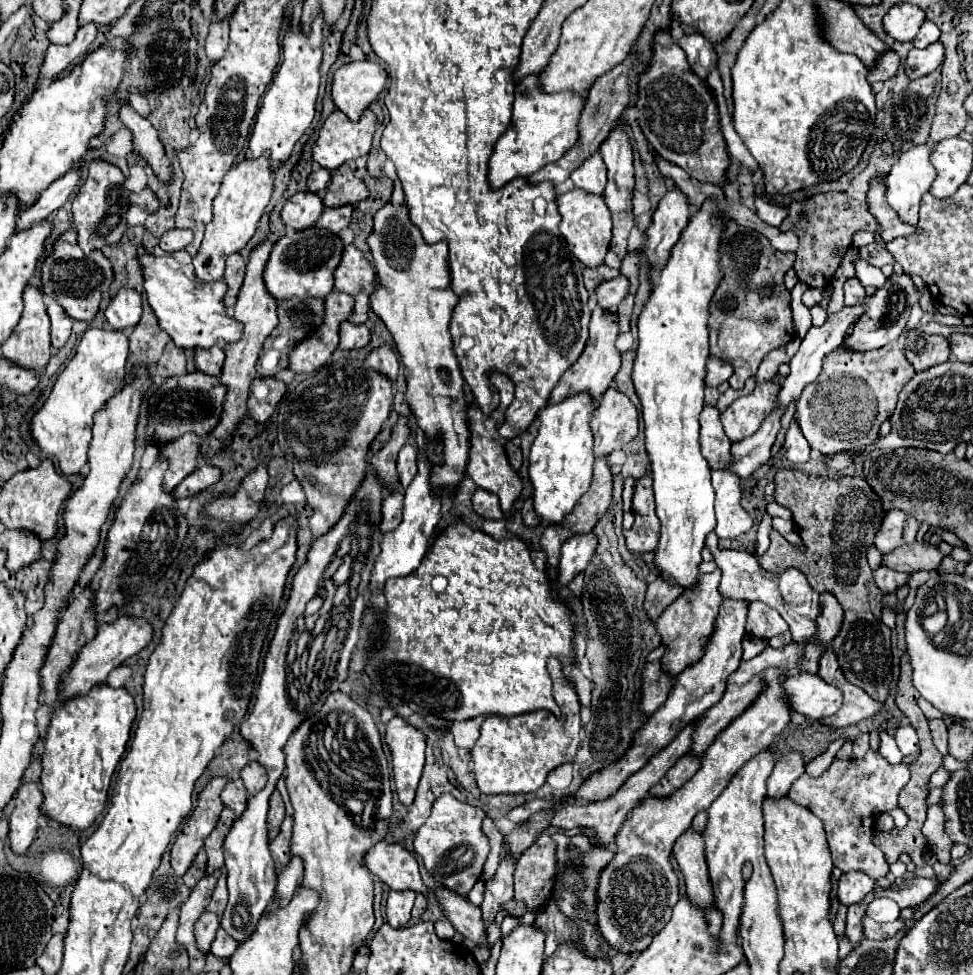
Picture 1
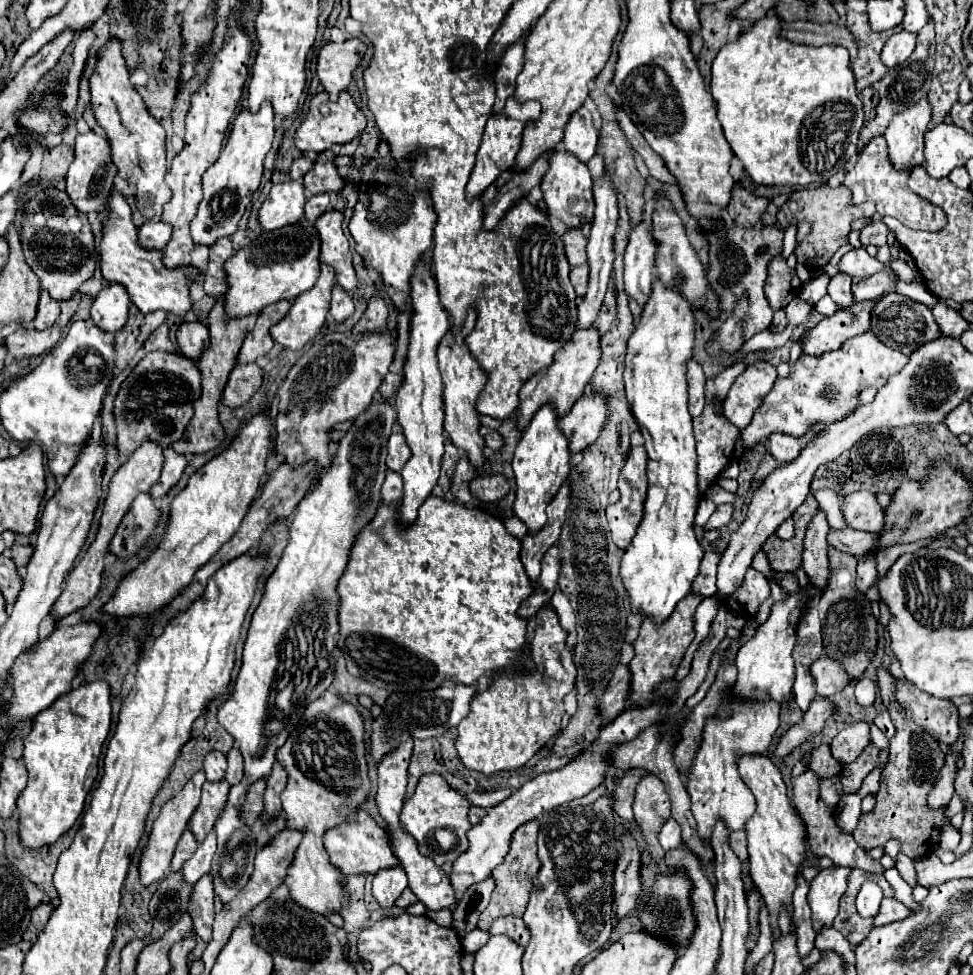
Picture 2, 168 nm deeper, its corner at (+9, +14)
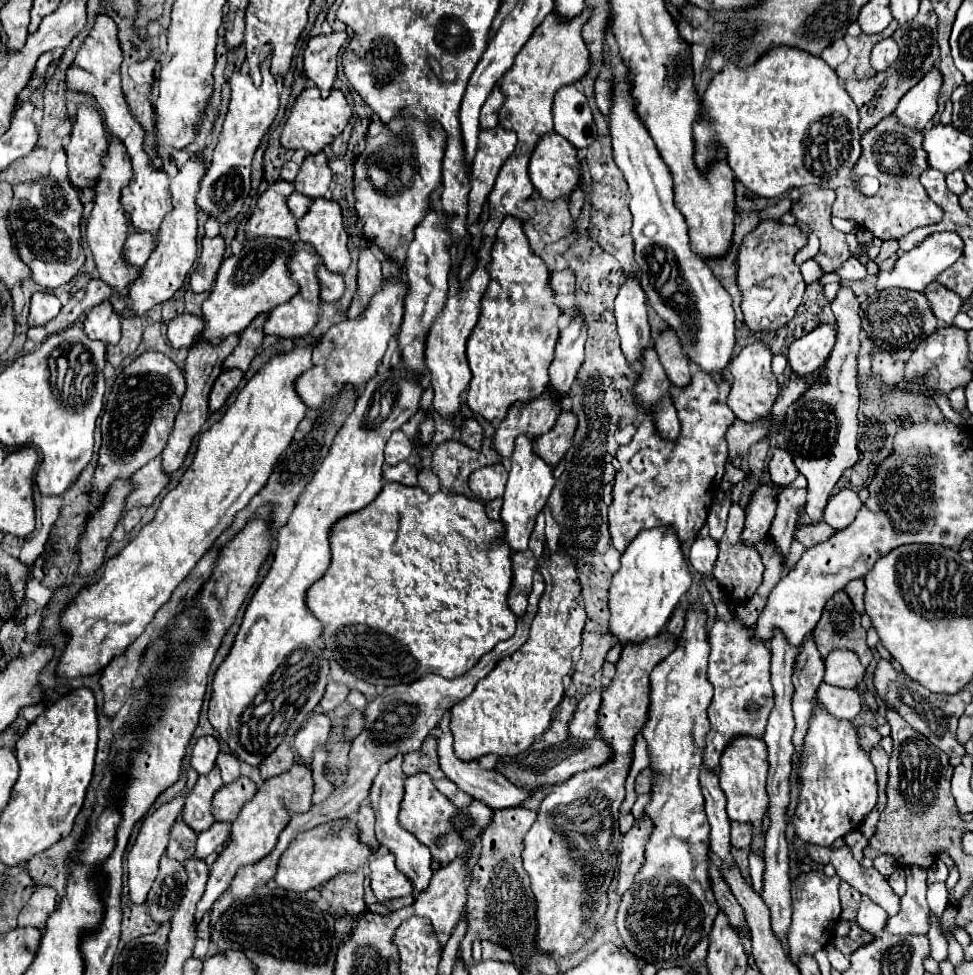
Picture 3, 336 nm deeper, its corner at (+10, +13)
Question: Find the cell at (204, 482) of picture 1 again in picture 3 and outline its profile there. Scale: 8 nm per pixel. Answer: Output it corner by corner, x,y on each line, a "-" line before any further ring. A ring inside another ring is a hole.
156,457
140,471
136,471
132,481
134,481
134,489
126,497
124,511
130,511
132,507
150,507
170,479
160,467
160,457

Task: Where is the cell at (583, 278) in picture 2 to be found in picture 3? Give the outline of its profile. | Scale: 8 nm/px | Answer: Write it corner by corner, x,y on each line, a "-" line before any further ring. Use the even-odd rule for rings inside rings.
570,269
550,271
550,283
548,283
548,287
552,287
552,291
556,295
574,293
574,273

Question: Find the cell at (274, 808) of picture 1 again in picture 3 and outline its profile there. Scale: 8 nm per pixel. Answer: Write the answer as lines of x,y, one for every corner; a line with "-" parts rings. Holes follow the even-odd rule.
240,777
234,783
222,785
220,791
212,797
212,815
216,821
226,821
232,823
238,817
240,807
254,797
256,793
256,783
250,781
248,777

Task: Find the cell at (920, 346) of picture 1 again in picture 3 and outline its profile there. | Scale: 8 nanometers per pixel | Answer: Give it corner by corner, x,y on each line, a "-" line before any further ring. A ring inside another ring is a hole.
904,289
874,291
872,295
868,295
860,305
860,319
862,319
862,331
870,335
874,345
894,353
902,349
912,351
918,343
922,343
922,339
926,339
938,329
936,317
928,307
926,295
916,291
904,291

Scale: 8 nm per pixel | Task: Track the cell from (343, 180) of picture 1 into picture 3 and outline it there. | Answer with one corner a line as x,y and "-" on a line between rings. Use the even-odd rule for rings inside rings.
322,151
316,155
306,155
292,183
298,193
310,199
322,197
330,189
330,183
332,183
332,171
328,167
328,157

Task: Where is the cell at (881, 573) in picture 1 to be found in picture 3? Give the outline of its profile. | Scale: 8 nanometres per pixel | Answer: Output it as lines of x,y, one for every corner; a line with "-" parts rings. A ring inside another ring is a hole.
854,579
854,581
850,581
846,587
844,587
844,591
846,591
846,595
852,599
852,603
854,603
854,607
856,607
856,613
860,613
860,615
864,615
864,601
862,601
862,595
864,595
864,581
862,579

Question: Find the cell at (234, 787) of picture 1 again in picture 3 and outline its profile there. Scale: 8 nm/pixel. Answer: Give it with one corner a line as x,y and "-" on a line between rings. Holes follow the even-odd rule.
202,735
194,749
192,749
192,755
190,755
190,765
200,773
200,775
206,775
212,767
214,767
214,761
218,757
218,751
220,751
220,745
216,741
216,737
212,735

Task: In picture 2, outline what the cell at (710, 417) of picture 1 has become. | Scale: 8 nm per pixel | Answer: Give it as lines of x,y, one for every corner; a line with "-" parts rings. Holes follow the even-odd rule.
695,360
687,364
687,378
689,378
689,414
699,418
705,408
705,374

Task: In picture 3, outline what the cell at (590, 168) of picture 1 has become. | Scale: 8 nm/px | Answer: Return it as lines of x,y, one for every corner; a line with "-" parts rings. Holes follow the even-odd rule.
576,85
562,87
556,91
554,105
554,131
566,137
576,149
584,149
596,139
596,125
592,121
592,113
584,93
576,89

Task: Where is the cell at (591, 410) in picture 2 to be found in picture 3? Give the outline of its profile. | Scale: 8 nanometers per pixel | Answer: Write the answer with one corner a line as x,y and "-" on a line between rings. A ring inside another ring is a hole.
570,411
560,413
556,425
534,441
536,455
540,455
550,467
556,467
556,463
564,457
564,453
572,445
574,431
576,431
576,415
572,415

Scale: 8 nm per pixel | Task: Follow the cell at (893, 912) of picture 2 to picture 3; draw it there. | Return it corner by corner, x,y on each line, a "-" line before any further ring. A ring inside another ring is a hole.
904,867
906,873
906,893
902,897
902,909
898,915
890,917
886,923
888,933
902,933
902,935
926,935
930,931
930,907
926,903
926,869
922,867

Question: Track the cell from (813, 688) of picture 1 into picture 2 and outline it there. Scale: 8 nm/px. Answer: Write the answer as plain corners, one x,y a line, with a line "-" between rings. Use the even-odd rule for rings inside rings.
819,658
817,662
813,662
813,666
809,668
809,674
813,674
817,696
823,696
823,698
829,698
841,692
851,682
843,666
831,658

